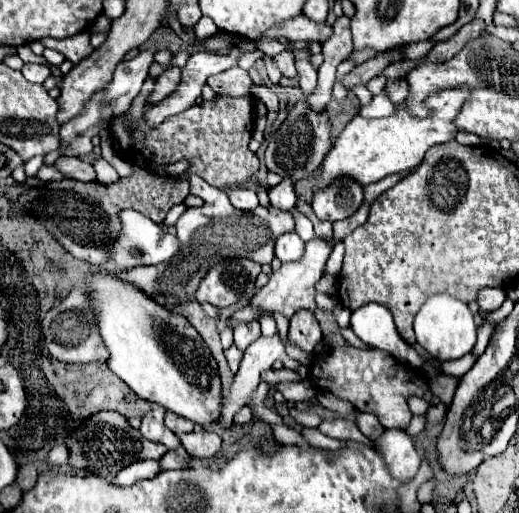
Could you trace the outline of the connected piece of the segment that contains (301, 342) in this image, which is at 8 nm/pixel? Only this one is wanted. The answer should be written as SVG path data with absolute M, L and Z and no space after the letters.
M302 309L298 311L292 319L290 319L290 331L288 331L288 341L300 349L312 349L316 351L316 347L322 341L322 331L318 327L318 321L314 317L314 313Z

